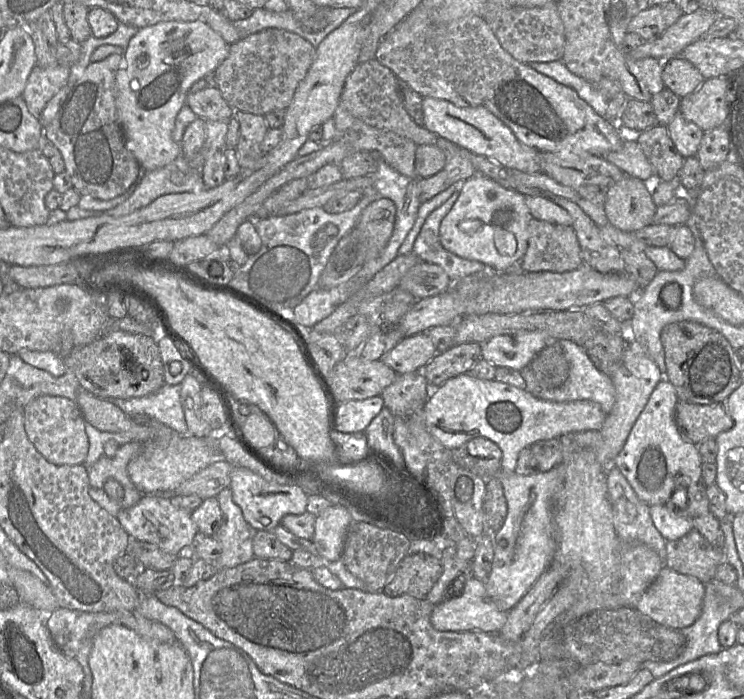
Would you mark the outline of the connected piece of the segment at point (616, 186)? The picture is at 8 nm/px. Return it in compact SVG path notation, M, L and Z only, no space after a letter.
M624 175L606 190L606 217L621 231L632 233L652 224L656 208L645 182L639 178Z

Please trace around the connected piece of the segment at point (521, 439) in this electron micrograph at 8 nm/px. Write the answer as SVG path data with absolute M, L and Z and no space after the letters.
M468 373L454 376L439 387L431 389L431 393L424 405L424 421L427 430L447 449L455 449L465 442L477 438L487 438L498 445L502 452L500 471L513 473L515 471L519 452L529 448L540 440L549 440L570 436L572 433L583 431L600 431L607 414L601 406L590 400L569 402L554 402L534 397L526 390L498 382L496 380L482 380L470 376Z

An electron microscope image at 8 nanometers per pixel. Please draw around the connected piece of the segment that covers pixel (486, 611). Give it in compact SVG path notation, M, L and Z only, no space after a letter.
M474 577L461 579L456 587L452 587L449 595L444 595L443 600L434 606L430 622L437 631L451 632L485 632L498 633L504 626L508 612L500 611L489 598L484 581Z

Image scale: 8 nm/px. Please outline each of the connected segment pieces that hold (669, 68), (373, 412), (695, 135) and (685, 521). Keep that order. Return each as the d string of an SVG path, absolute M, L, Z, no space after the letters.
M678 55L663 61L662 80L665 87L683 98L698 89L705 78L690 61Z
M380 395L340 402L336 416L337 430L341 433L364 432L383 407L384 401Z
M678 111L667 128L673 143L684 158L697 155L704 135L699 126L684 118Z
M666 504L652 505L649 512L655 527L666 541L679 539L694 528L693 518L676 516Z

